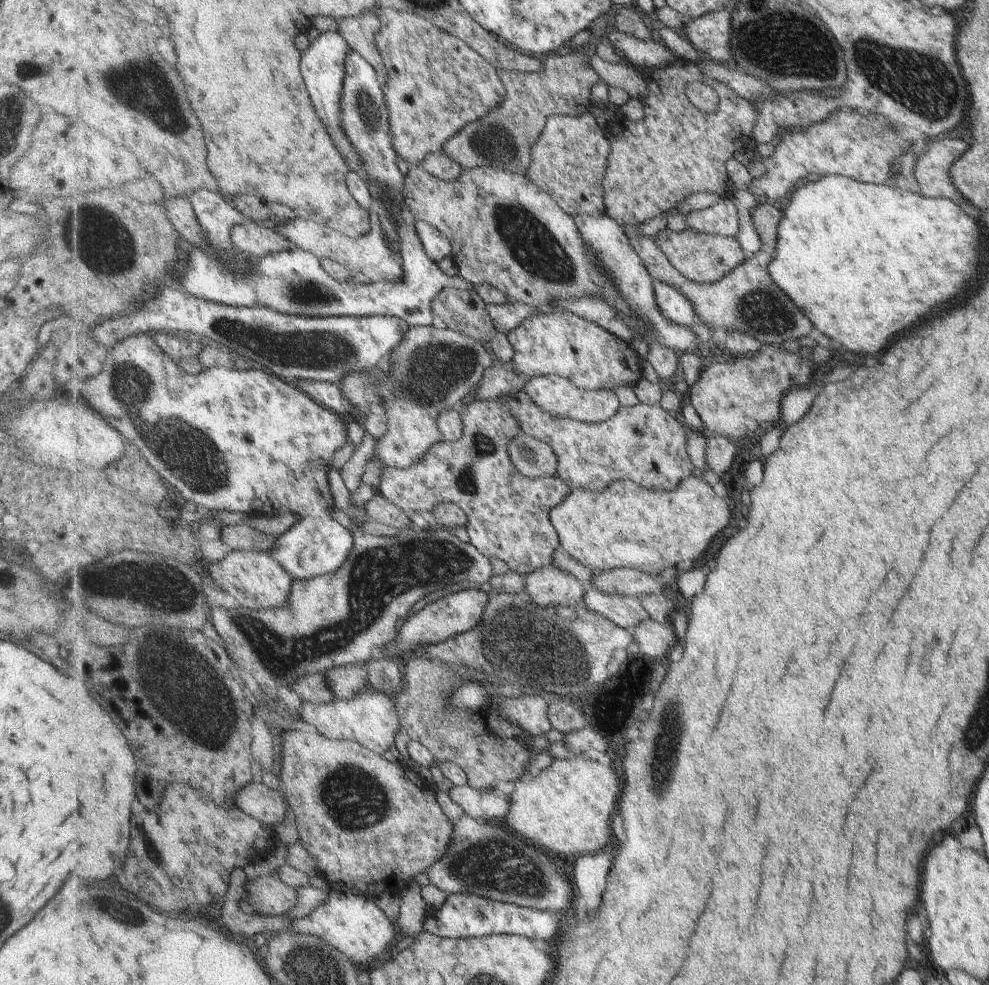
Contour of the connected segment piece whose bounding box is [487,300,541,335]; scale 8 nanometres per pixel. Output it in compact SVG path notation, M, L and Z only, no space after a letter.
M510 301L502 304L487 304L487 314L491 314L491 320L495 322L495 331L507 335L509 330L516 328L530 315L541 313L539 308L529 307L527 304Z

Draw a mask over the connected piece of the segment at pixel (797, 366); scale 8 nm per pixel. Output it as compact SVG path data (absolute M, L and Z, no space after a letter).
M760 344L759 350L751 355L735 356L733 364L713 362L700 370L697 380L688 389L688 396L704 427L713 431L716 435L725 436L729 440L743 438L745 434L753 432L761 424L777 424L779 419L779 402L785 392L797 386L805 384L805 372L809 376L809 366L805 368L805 360L797 352L790 353L779 344Z

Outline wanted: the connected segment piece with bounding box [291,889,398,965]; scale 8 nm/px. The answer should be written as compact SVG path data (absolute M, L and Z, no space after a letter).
M331 889L328 901L322 902L307 916L294 920L291 929L299 934L319 936L329 942L329 946L363 965L387 952L398 926L377 906L374 897L353 890Z

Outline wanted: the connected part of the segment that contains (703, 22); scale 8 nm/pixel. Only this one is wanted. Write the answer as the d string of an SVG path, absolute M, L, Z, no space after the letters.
M732 9L715 10L715 13L687 21L683 30L686 38L697 50L702 51L713 61L733 65L735 52L731 48L734 36Z

